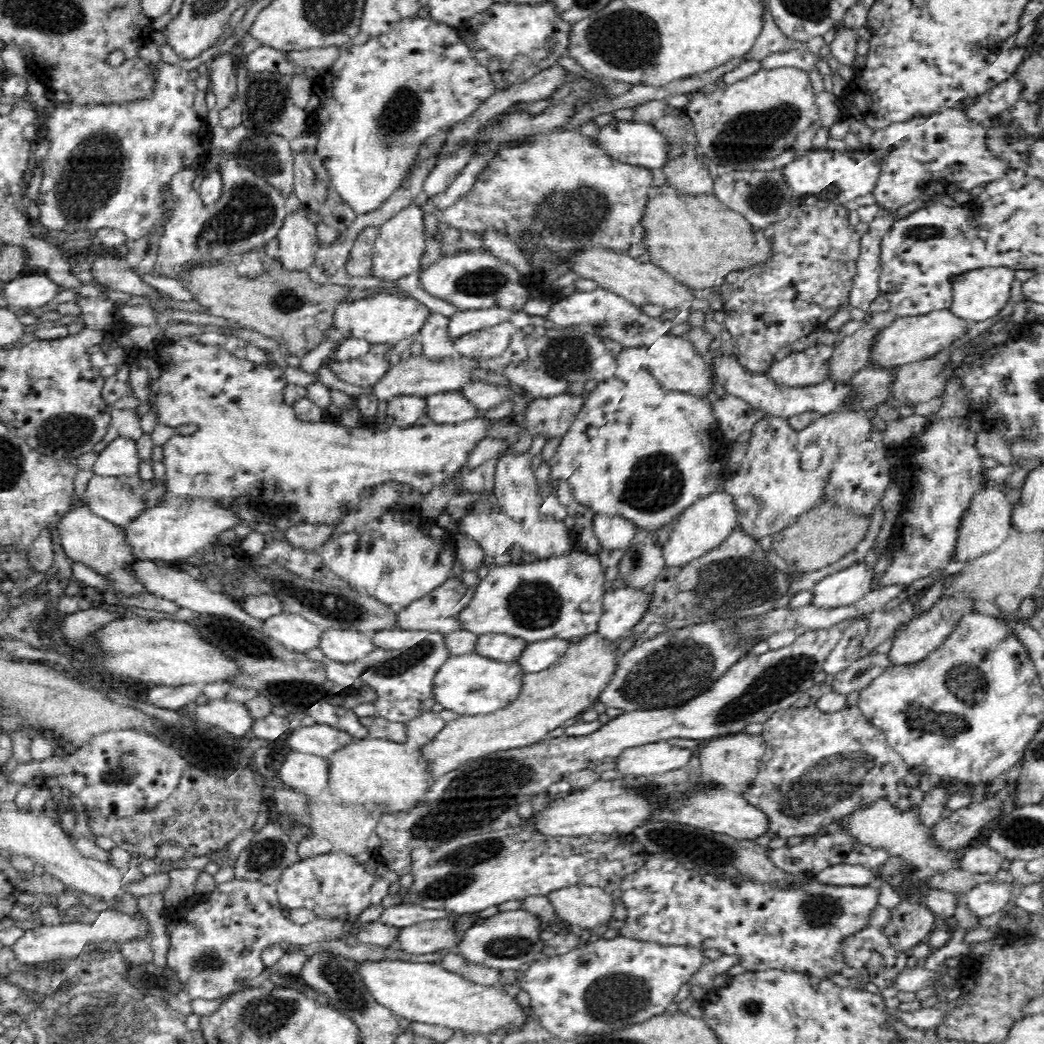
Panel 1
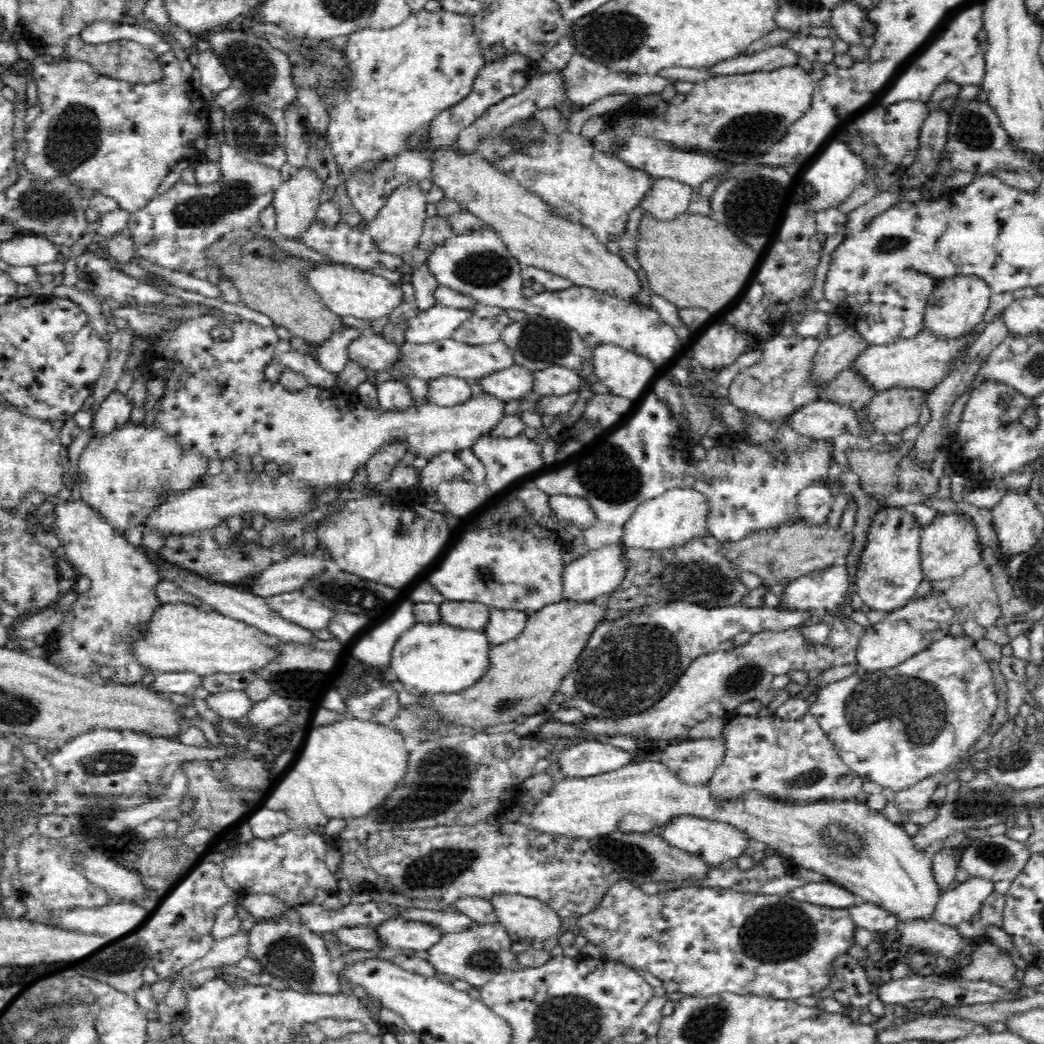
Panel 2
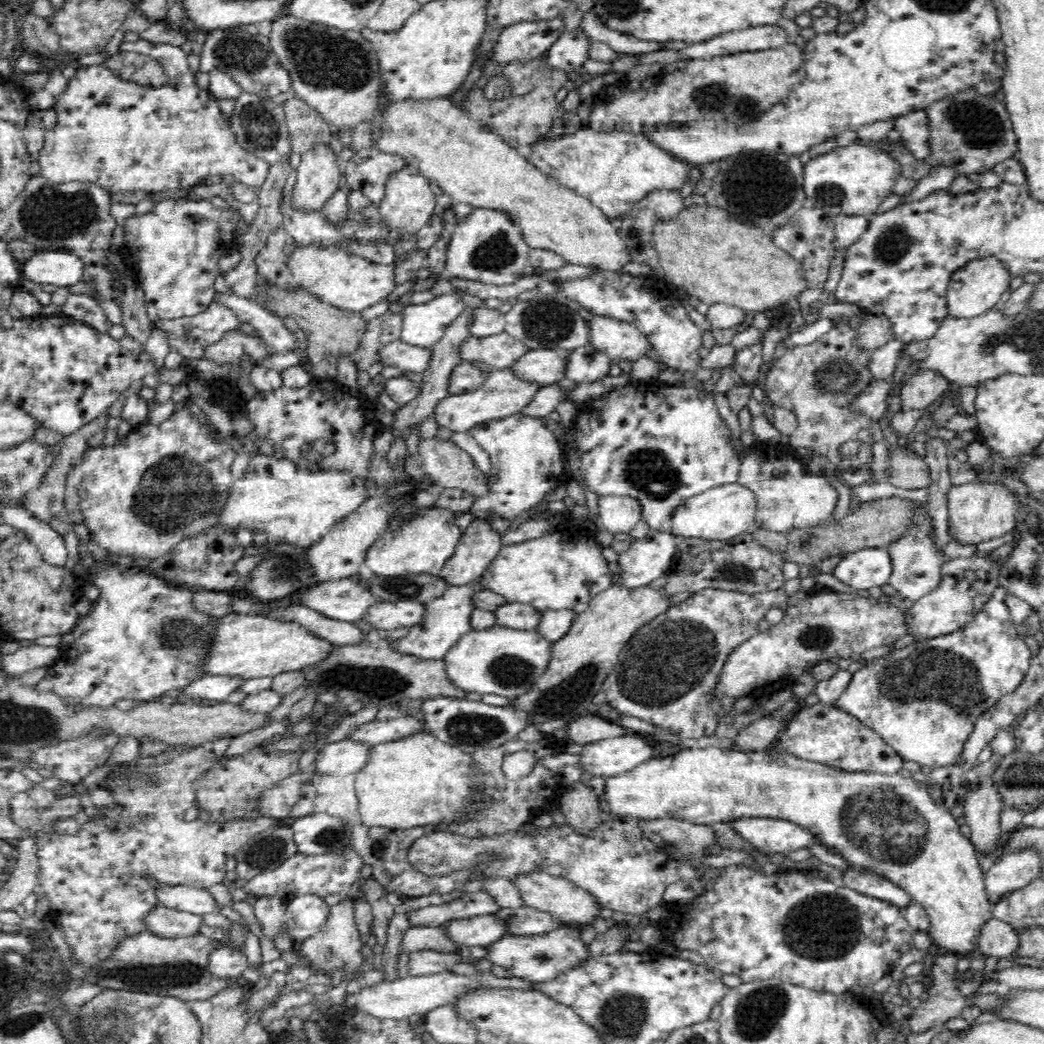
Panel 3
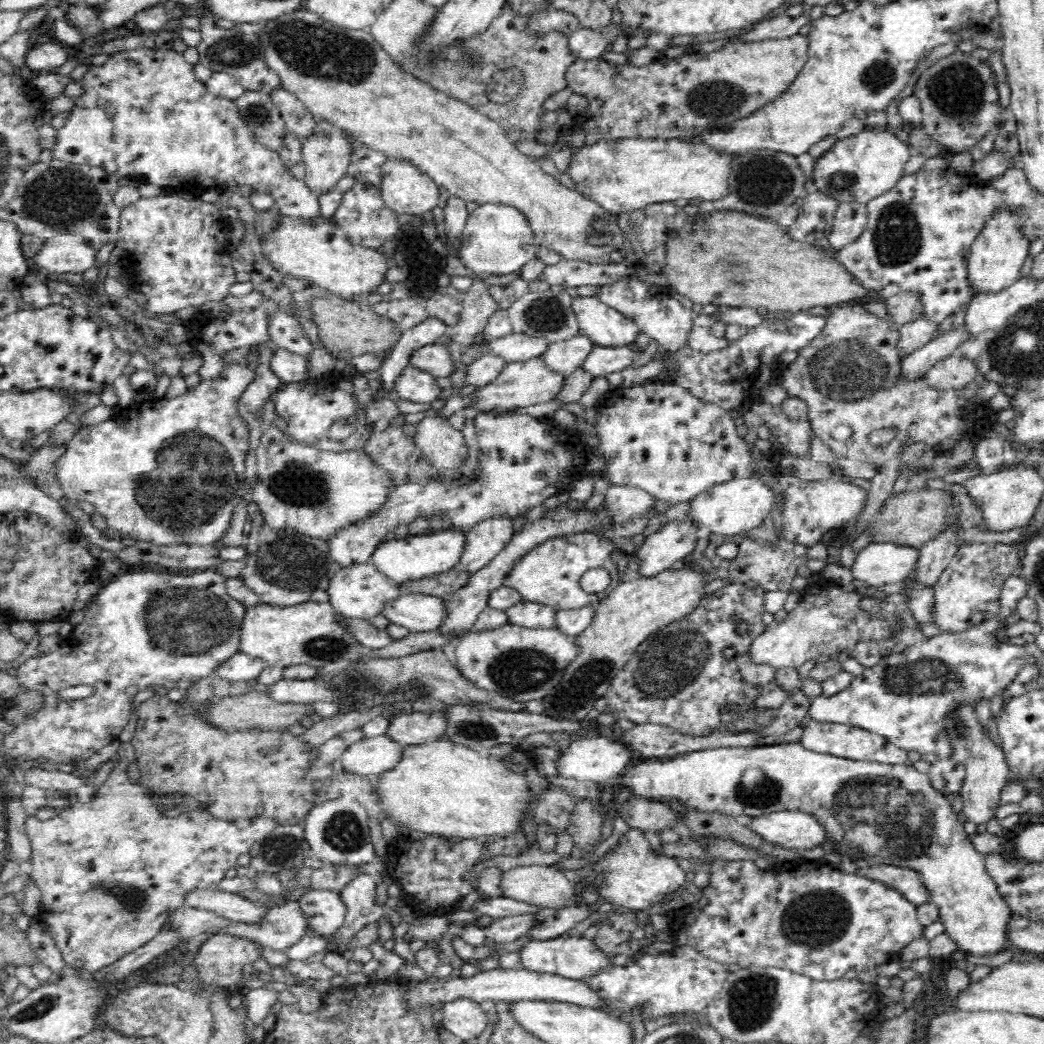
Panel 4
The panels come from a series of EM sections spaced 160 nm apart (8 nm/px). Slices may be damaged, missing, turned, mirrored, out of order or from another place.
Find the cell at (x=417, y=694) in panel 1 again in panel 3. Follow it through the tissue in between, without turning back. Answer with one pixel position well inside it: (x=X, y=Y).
(x=450, y=617)

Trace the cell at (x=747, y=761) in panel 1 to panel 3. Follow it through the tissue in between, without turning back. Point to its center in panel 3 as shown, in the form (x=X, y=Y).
(x=761, y=735)

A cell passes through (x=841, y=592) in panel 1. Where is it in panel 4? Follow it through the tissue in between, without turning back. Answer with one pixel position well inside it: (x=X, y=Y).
(x=880, y=563)

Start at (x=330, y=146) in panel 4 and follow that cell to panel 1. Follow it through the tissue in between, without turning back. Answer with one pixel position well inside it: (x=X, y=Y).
(x=298, y=242)

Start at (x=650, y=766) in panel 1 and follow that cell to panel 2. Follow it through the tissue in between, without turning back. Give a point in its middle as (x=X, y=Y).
(x=584, y=758)

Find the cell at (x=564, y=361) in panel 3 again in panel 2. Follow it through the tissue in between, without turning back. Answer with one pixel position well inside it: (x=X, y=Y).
(x=511, y=384)

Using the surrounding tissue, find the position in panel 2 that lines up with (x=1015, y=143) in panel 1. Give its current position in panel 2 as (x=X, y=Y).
(x=991, y=146)

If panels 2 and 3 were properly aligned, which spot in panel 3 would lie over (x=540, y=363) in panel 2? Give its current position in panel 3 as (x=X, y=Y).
(x=548, y=351)

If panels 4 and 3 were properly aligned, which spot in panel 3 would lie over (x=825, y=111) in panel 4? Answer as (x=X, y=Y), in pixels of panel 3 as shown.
(x=825, y=120)

